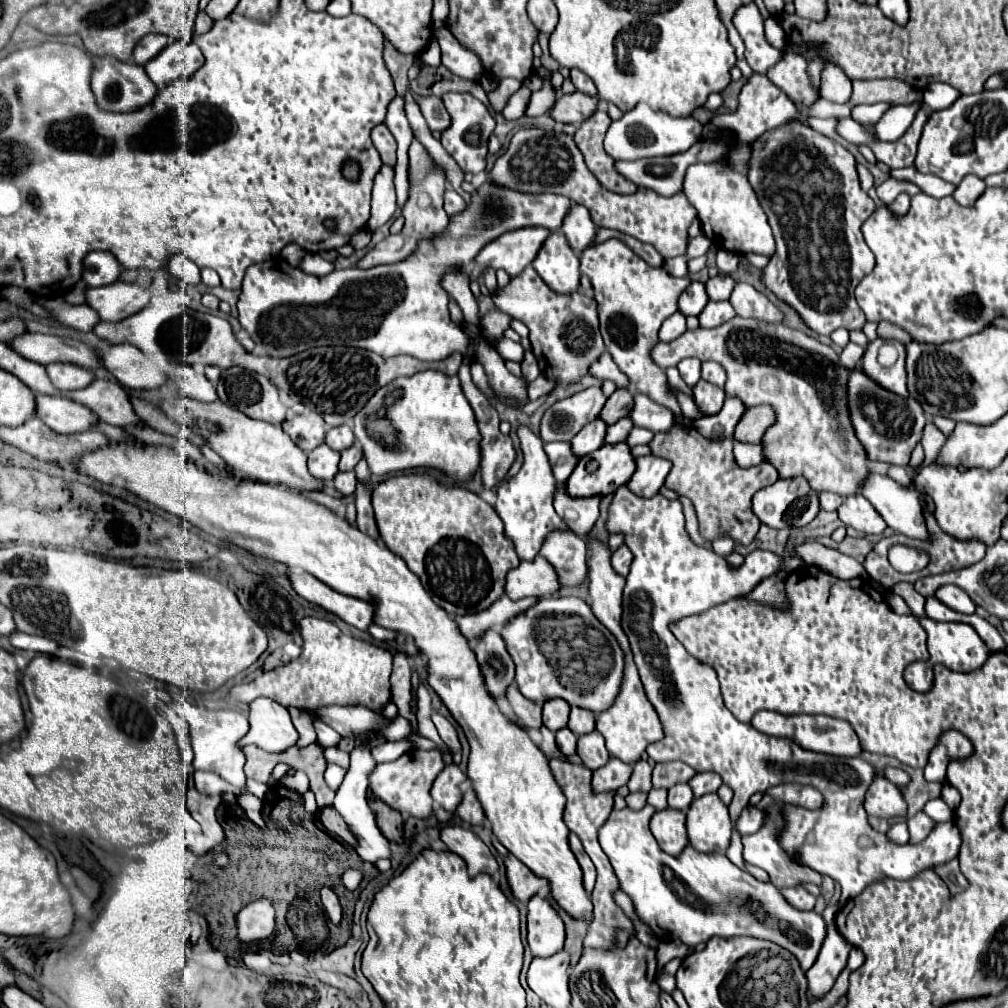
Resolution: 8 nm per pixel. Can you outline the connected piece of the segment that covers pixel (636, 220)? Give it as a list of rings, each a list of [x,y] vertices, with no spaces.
[[[524,126],[514,134],[510,148],[496,160],[488,178],[492,184],[524,194],[550,192],[566,196],[571,201],[573,198],[590,211],[597,226],[612,228],[640,242],[652,244],[664,258],[674,258],[686,252],[688,228],[698,216],[684,192],[664,198],[660,194],[654,194],[654,190],[650,188],[638,188],[634,194],[628,196],[606,190],[586,168],[584,156],[576,146],[574,136],[536,126]]]

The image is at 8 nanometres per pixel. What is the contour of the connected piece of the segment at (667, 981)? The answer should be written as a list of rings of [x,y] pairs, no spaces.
[[[662,970],[662,972],[658,974],[658,986],[660,986],[664,992],[670,994],[670,992],[676,988],[675,976],[670,976],[666,970]]]

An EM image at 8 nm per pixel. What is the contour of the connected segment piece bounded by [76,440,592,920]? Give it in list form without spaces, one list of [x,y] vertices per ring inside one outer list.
[[[136,440],[128,442],[110,442],[108,446],[86,452],[76,462],[76,472],[86,474],[102,484],[114,484],[118,478],[122,486],[140,496],[142,500],[178,514],[186,518],[190,524],[198,526],[206,534],[236,544],[254,556],[262,556],[274,562],[280,562],[288,568],[302,568],[308,574],[316,576],[330,588],[350,594],[354,598],[362,598],[374,602],[378,606],[376,624],[384,628],[392,628],[396,632],[406,632],[414,638],[420,652],[428,658],[428,684],[438,692],[446,708],[452,712],[456,722],[464,728],[470,742],[470,760],[468,760],[468,776],[472,780],[474,792],[482,802],[486,818],[492,824],[492,832],[514,854],[520,862],[524,862],[536,876],[546,878],[550,882],[550,894],[556,904],[566,910],[576,920],[592,918],[592,900],[582,884],[582,870],[576,862],[570,846],[568,846],[568,828],[562,820],[564,814],[564,794],[558,790],[554,776],[548,766],[548,758],[544,752],[530,740],[528,732],[508,720],[492,700],[492,696],[484,690],[484,678],[480,666],[476,662],[476,654],[464,642],[454,618],[450,618],[422,588],[422,582],[416,574],[408,570],[400,556],[394,556],[386,546],[360,532],[356,526],[348,524],[344,518],[336,516],[326,506],[292,492],[278,484],[268,484],[260,480],[238,480],[236,476],[226,476],[218,470],[206,466],[206,462],[196,462],[188,454],[174,450],[172,446],[152,446]]]

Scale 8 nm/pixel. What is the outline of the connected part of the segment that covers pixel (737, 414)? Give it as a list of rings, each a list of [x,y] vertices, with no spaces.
[[[728,396],[722,410],[714,416],[704,416],[694,422],[694,426],[706,436],[706,438],[730,438],[734,434],[734,428],[738,420],[742,418],[746,406],[740,398]]]

